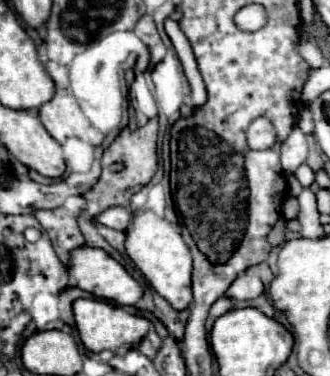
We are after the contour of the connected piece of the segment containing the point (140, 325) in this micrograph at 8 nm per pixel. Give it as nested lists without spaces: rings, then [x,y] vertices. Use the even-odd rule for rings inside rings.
[[[77,298],[73,302],[73,314],[75,314],[75,324],[79,330],[81,342],[89,352],[103,352],[103,350],[115,352],[123,344],[135,346],[141,342],[141,338],[147,334],[151,326],[147,318],[129,314],[121,306],[115,306],[105,300],[97,300],[97,298]]]

